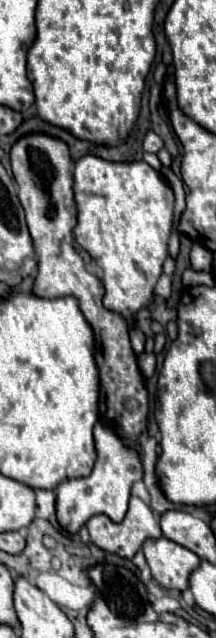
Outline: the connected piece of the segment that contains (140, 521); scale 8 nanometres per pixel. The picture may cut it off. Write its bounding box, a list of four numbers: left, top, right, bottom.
[86,497,162,559]

